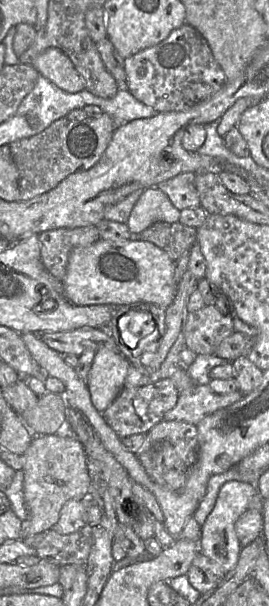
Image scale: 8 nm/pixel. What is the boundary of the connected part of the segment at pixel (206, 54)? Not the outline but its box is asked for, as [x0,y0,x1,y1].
[124,24,226,113]

